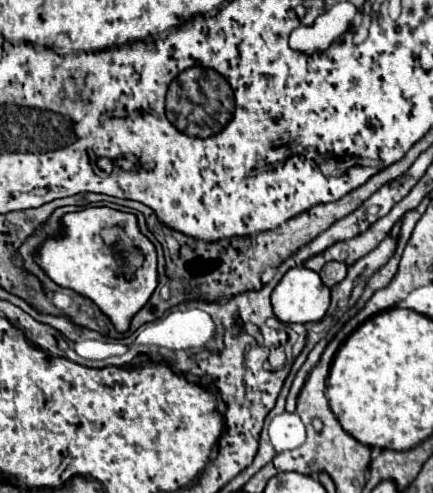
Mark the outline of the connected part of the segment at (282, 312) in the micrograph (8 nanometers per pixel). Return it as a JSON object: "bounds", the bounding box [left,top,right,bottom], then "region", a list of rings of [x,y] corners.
{"bounds":[272,266,330,324],"region":[[[294,266],[282,276],[278,286],[272,290],[272,308],[274,316],[282,322],[300,322],[300,324],[320,322],[330,308],[330,288],[322,284],[320,276],[314,270]]]}

